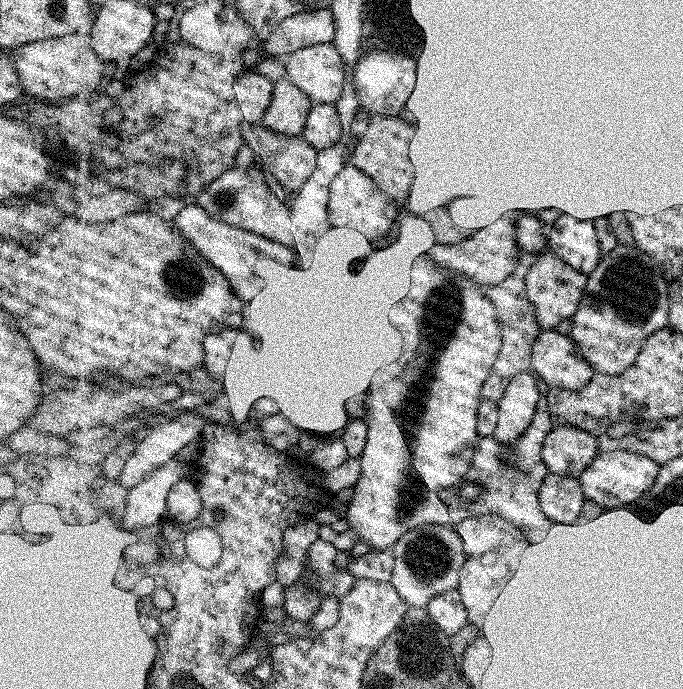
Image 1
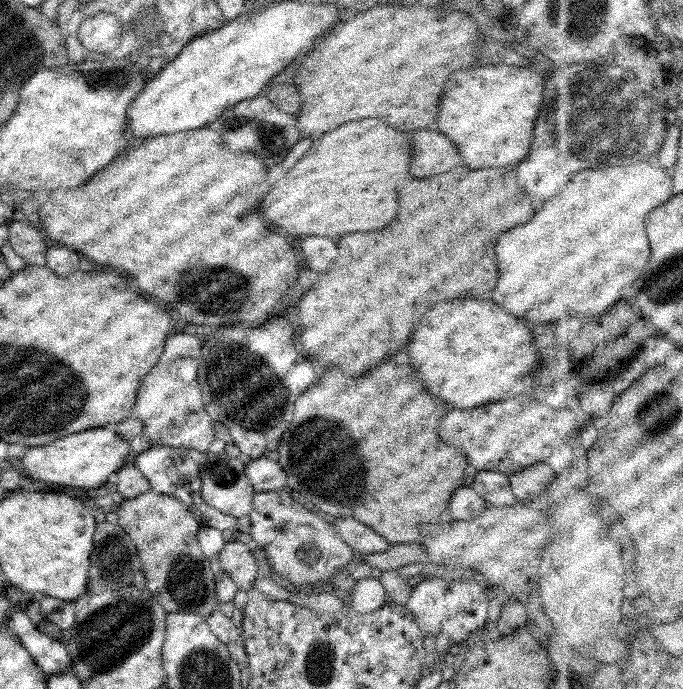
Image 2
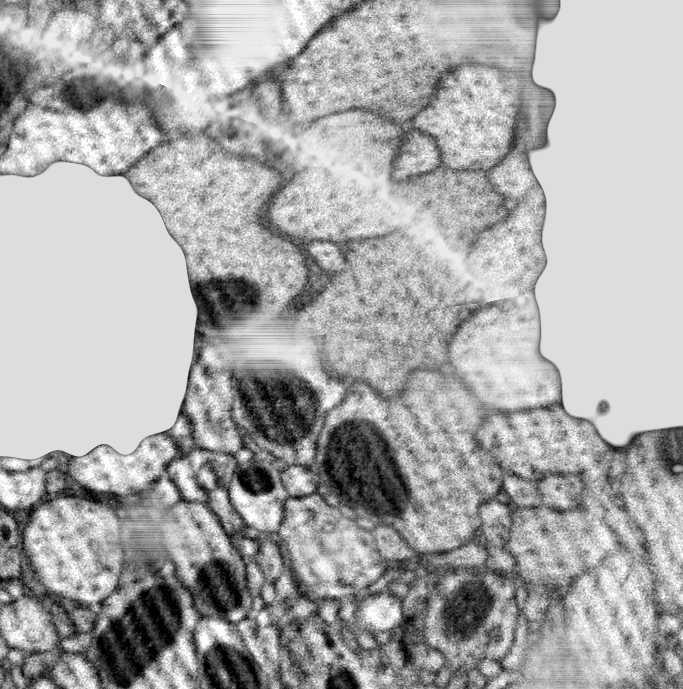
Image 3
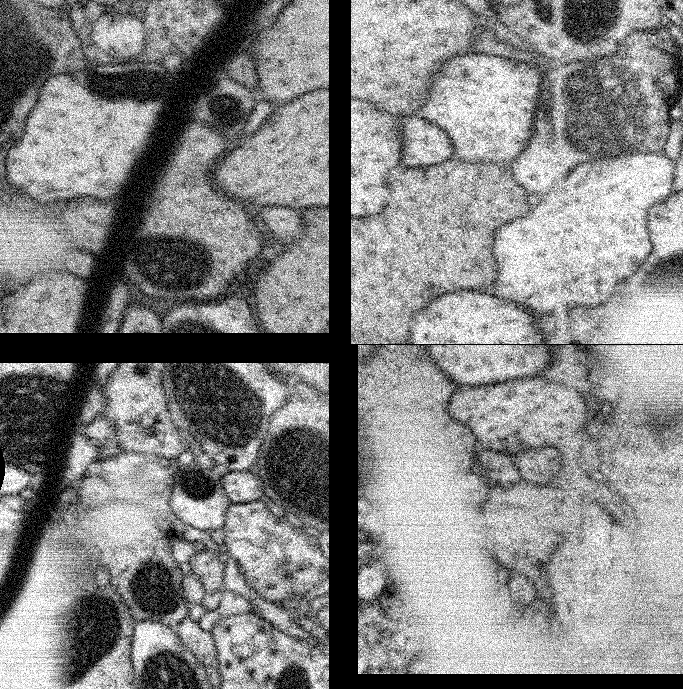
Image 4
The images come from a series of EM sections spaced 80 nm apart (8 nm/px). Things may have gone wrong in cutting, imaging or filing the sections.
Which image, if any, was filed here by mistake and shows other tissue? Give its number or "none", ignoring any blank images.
1

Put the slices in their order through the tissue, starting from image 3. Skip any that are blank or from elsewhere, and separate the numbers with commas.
3, 4, 2

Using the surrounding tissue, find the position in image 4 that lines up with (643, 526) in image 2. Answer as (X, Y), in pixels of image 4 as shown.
(653, 508)

